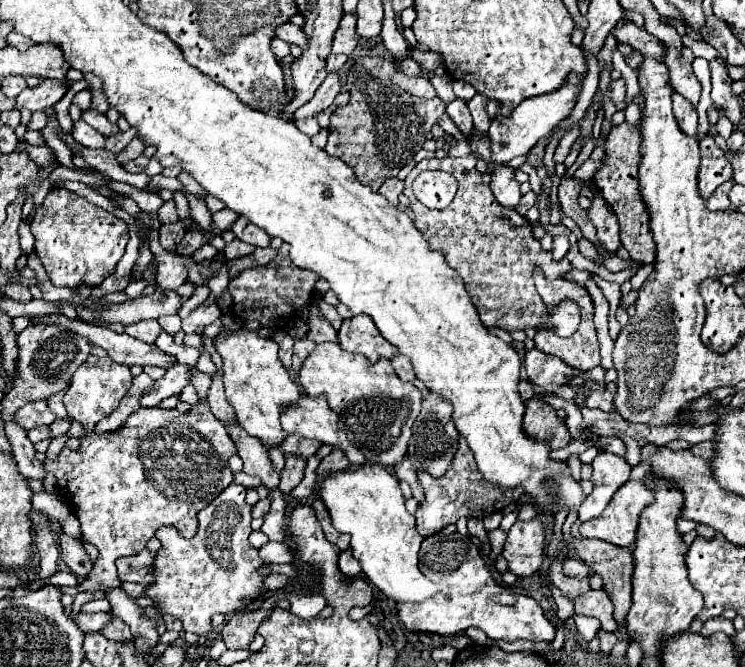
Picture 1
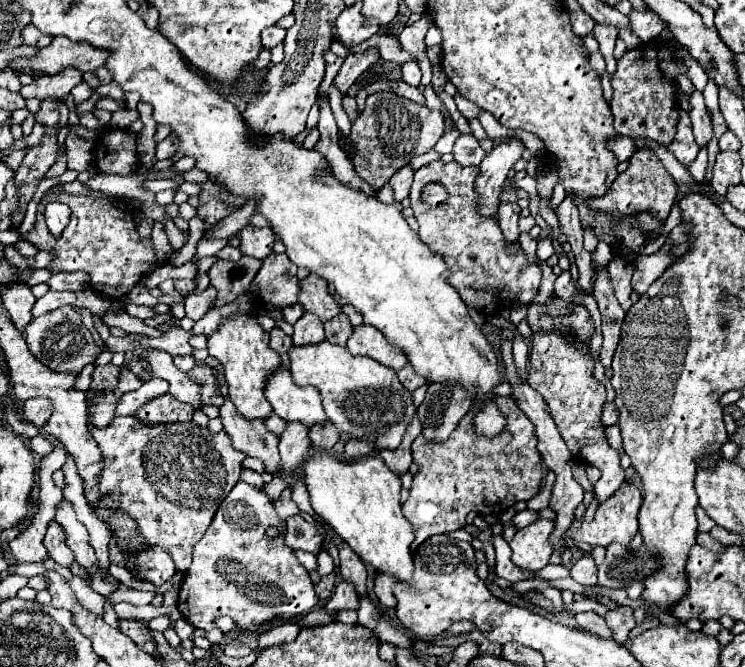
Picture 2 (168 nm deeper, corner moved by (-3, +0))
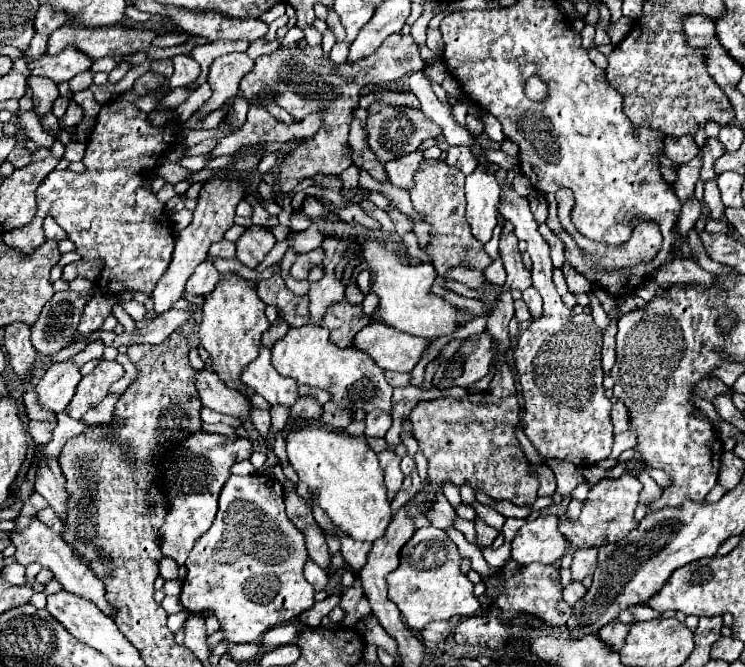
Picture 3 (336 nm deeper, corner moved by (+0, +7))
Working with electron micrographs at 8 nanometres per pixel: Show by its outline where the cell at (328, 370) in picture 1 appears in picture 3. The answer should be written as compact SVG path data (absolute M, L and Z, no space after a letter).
M306 324L290 328L288 334L272 348L272 364L278 374L294 378L298 384L322 388L332 394L332 402L348 410L382 410L392 414L392 386L384 378L384 370L358 348L340 348L328 338L328 328Z

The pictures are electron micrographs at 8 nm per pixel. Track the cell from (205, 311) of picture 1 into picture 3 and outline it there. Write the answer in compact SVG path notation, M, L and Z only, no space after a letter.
M204 260L194 274L190 276L190 280L186 282L186 294L208 294L212 292L212 288L218 284L220 280L220 272L214 268L212 260Z

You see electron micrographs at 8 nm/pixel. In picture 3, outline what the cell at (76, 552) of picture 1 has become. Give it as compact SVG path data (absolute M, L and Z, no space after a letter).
M44 508L38 512L38 520L44 522L48 528L52 528L56 534L60 534L64 530L64 526L60 524L60 520L56 518L56 514L52 512L52 508Z

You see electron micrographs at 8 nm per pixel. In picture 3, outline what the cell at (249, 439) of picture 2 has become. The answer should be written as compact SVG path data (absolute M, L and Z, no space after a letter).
M208 370L198 372L196 388L204 406L212 408L214 412L228 414L234 420L250 422L252 402L240 392L226 388L226 384L214 372L208 372Z

